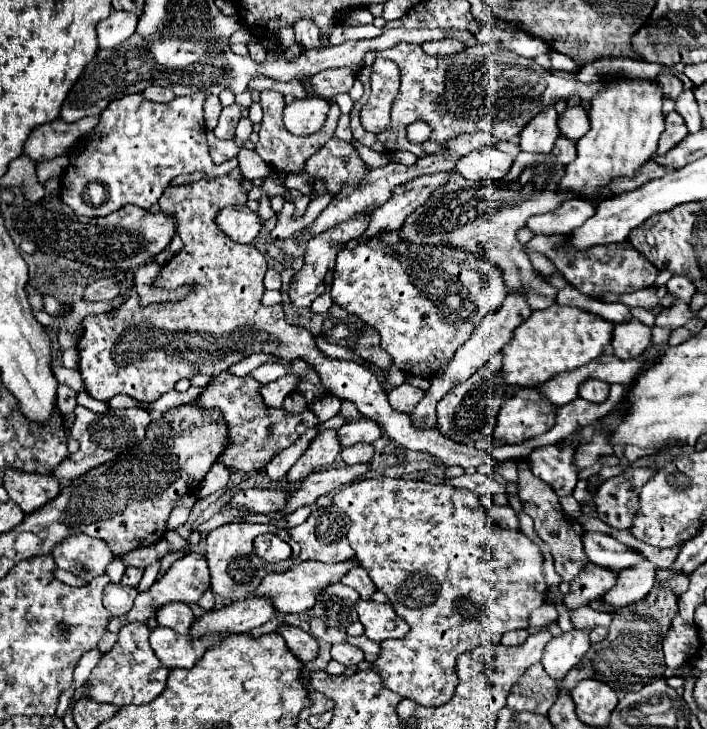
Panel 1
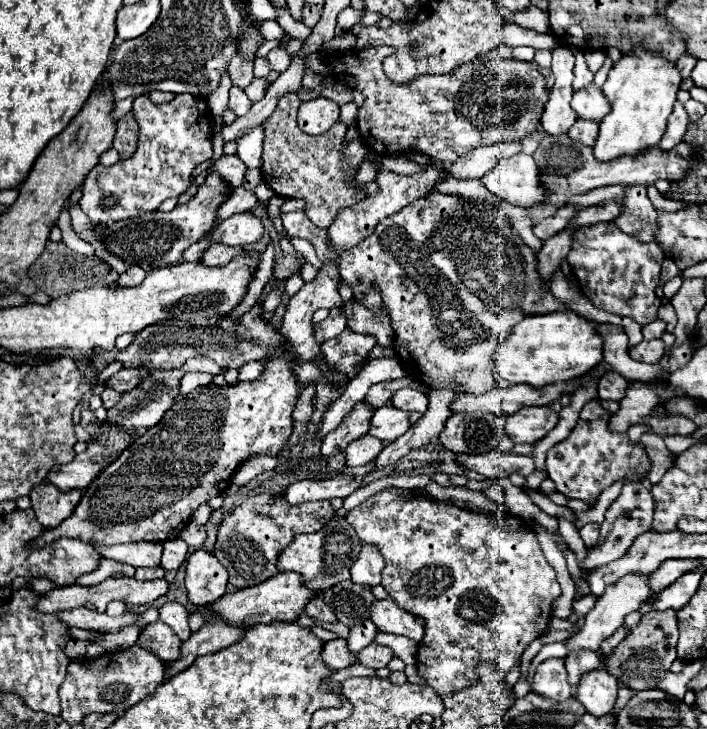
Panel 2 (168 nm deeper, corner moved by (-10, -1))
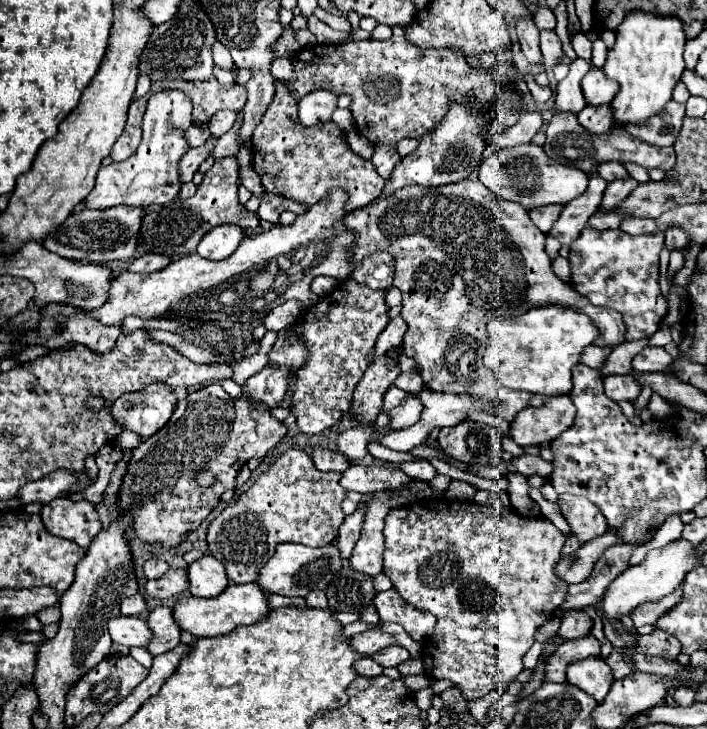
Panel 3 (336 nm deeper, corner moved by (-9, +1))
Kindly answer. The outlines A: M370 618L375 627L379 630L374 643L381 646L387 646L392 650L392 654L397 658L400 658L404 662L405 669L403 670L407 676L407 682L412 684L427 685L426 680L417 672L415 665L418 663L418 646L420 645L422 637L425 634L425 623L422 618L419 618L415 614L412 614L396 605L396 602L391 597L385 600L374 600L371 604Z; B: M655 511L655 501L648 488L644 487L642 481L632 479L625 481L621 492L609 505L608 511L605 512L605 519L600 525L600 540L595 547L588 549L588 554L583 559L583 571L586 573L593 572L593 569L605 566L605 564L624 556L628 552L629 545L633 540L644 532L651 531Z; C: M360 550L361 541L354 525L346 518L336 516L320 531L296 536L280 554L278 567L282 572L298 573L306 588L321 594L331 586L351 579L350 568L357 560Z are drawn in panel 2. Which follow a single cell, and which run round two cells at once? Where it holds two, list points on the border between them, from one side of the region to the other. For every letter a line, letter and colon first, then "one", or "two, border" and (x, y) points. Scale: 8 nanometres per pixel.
A: two, border (379, 631), (401, 633), (418, 642)
B: one
C: one

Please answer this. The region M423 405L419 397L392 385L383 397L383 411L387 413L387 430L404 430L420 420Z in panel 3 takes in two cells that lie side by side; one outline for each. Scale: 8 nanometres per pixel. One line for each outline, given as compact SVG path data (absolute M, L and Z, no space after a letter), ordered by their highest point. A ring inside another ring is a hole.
M392 385L387 389L383 397L383 411L389 411L399 404L405 402L410 393L405 390L397 388L397 386Z
M410 394L405 402L385 412L388 417L387 430L404 430L413 426L419 422L422 409L419 397Z

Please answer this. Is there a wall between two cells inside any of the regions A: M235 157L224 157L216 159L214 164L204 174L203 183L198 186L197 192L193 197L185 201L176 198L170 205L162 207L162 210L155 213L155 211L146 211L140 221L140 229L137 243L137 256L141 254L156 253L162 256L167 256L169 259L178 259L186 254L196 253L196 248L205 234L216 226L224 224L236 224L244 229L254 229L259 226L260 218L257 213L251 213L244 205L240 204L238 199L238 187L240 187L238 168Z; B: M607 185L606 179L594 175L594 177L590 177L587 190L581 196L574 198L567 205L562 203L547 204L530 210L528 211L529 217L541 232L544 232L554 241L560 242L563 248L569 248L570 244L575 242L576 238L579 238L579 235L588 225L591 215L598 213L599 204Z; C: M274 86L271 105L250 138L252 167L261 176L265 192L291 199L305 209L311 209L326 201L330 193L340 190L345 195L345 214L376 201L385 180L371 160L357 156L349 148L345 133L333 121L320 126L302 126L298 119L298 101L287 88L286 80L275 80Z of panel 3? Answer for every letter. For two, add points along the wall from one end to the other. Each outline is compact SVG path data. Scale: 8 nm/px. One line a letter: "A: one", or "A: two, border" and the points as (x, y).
A: one
B: two, border (565, 204), (557, 219), (548, 234)
C: one

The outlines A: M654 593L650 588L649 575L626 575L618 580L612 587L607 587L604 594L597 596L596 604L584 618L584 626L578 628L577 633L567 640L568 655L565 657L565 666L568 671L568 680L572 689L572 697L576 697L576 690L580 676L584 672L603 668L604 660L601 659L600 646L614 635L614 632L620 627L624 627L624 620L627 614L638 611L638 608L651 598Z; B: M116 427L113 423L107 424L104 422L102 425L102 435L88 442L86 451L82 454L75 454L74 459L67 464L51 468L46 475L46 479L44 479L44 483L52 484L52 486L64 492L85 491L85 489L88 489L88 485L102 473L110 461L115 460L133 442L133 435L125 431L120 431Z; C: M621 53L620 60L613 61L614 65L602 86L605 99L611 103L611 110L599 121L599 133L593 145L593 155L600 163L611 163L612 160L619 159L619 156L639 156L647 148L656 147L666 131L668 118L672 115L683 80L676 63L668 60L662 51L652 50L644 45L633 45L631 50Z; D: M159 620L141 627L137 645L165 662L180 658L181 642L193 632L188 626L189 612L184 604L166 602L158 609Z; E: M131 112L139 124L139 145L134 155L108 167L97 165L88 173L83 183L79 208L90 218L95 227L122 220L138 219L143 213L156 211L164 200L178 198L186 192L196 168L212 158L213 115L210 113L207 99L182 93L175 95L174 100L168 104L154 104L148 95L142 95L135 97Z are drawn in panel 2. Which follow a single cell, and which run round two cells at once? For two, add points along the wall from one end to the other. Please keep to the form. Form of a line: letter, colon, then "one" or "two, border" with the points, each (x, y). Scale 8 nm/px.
A: two, border (569, 651), (586, 649), (599, 653)
B: one
C: one
D: two, border (159, 620), (163, 621), (181, 641)
E: one

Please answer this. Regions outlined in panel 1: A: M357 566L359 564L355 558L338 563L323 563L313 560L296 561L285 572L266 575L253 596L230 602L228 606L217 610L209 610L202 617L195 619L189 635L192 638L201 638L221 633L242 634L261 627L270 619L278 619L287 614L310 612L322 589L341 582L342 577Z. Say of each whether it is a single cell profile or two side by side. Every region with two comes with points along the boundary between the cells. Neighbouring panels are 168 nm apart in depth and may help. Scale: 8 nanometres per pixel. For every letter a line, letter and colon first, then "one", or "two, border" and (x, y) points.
A: two, border (253, 596), (266, 595), (280, 616)

